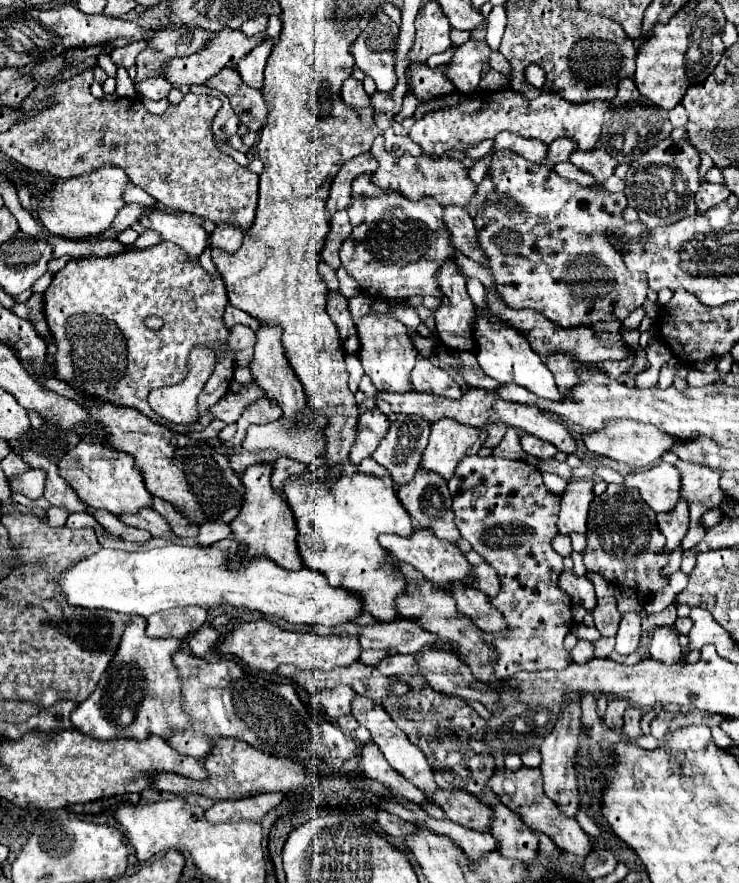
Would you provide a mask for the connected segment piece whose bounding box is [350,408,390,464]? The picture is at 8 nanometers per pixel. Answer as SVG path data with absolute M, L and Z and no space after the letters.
M378 408L360 414L358 436L356 436L356 444L350 450L350 462L360 464L364 458L370 458L388 430L390 430L390 420Z

